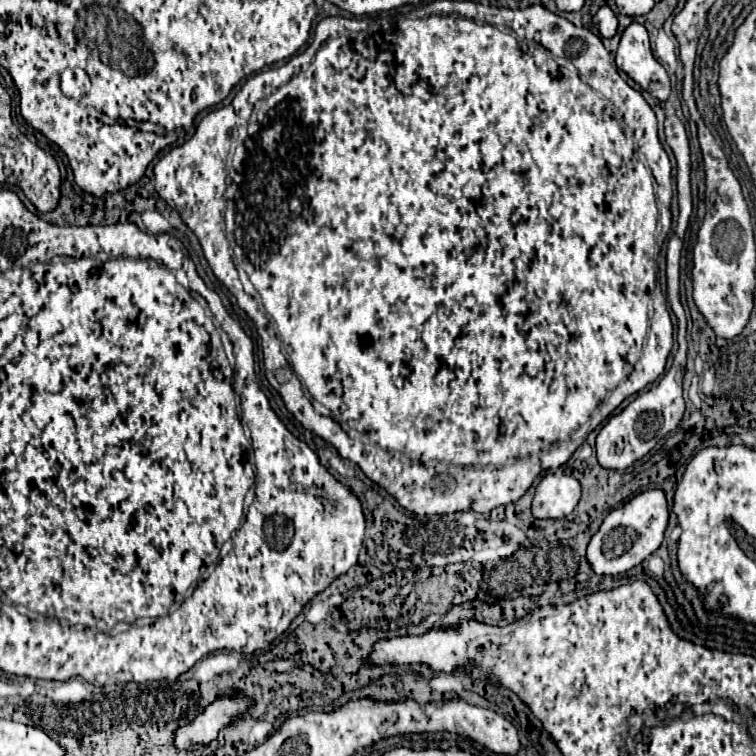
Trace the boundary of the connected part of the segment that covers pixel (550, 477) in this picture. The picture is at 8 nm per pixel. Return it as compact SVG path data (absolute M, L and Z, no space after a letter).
M548 473L536 487L532 515L536 519L562 519L580 501L580 483L564 473Z

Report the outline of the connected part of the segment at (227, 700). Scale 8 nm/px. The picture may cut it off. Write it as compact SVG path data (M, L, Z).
M218 697L208 705L190 725L182 727L174 735L174 745L186 749L192 743L210 743L216 739L218 731L248 709L250 701L246 697Z

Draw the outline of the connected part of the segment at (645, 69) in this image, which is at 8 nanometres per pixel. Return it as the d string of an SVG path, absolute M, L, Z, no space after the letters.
M632 23L630 27L626 27L616 53L616 65L660 101L668 99L670 79L664 67L652 55L648 31L644 25Z

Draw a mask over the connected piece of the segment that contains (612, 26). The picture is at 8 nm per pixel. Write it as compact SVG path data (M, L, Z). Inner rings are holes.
M600 7L600 11L594 15L594 25L602 37L612 39L618 29L618 21L616 21L614 11L610 7Z

